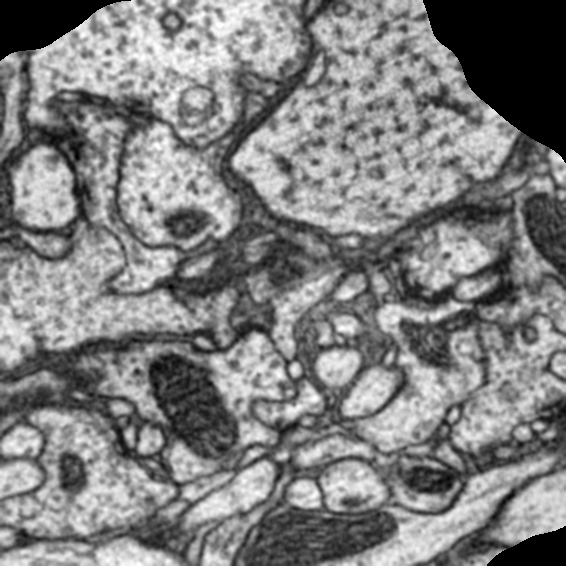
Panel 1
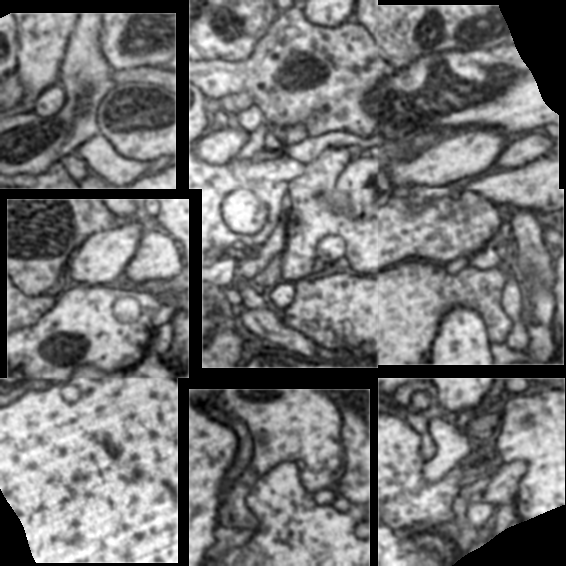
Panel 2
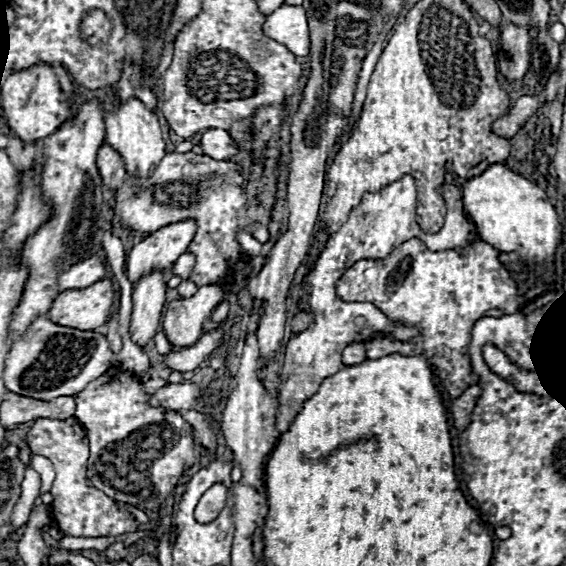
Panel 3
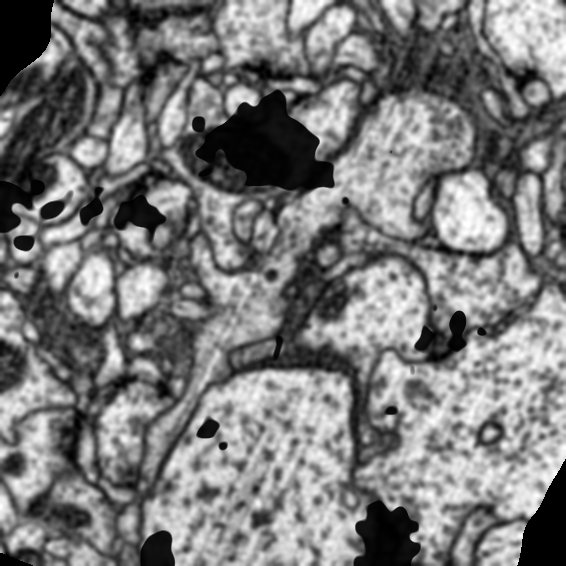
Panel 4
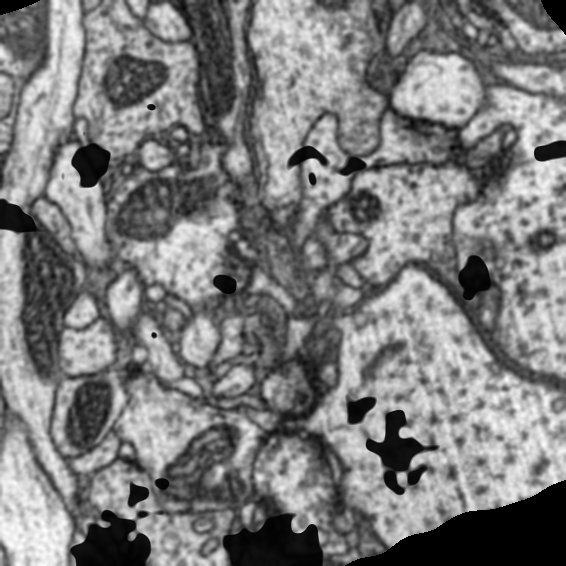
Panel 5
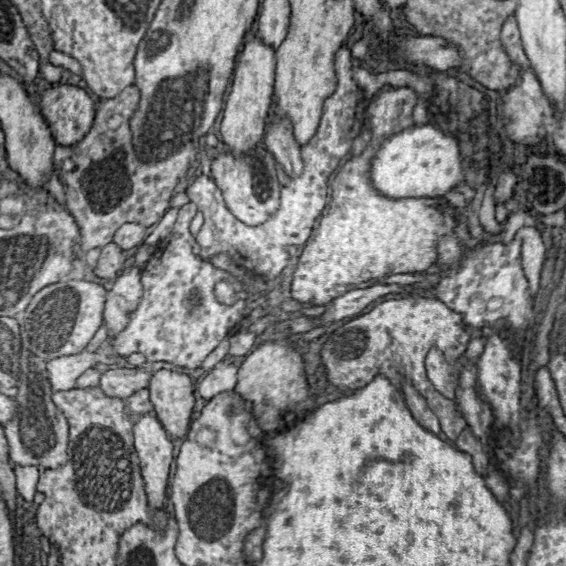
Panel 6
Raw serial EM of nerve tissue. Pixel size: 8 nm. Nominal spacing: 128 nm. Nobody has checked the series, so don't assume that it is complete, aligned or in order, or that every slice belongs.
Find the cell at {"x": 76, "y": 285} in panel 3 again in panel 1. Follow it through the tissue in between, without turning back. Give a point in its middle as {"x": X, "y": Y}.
{"x": 307, "y": 493}

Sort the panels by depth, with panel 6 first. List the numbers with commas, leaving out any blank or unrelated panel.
6, 2, 4, 1, 5, 3

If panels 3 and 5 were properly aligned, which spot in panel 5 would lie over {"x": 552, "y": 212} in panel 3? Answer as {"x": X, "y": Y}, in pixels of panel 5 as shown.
{"x": 489, "y": 74}

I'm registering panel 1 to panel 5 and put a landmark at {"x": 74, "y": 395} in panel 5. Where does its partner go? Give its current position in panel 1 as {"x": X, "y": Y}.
{"x": 396, "y": 490}

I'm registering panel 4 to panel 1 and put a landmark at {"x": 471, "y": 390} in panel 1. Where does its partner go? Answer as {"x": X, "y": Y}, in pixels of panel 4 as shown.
{"x": 23, "y": 341}

